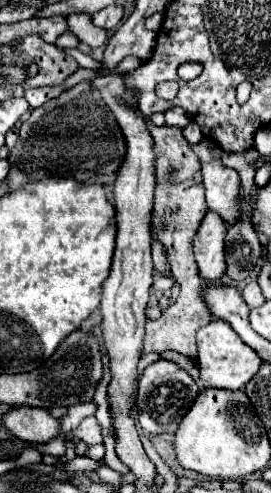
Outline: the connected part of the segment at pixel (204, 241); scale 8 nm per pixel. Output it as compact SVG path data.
M208 210L204 216L196 238L194 238L194 256L198 262L200 278L206 282L216 282L226 272L224 262L224 234L228 226L222 216L214 210Z

